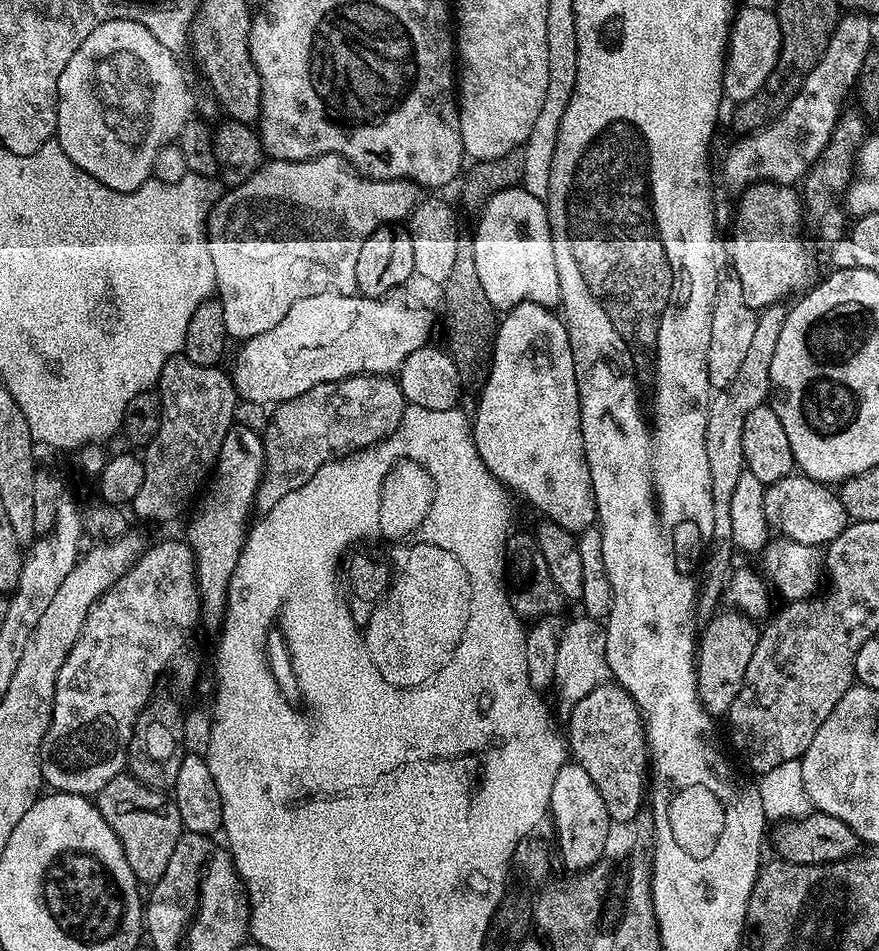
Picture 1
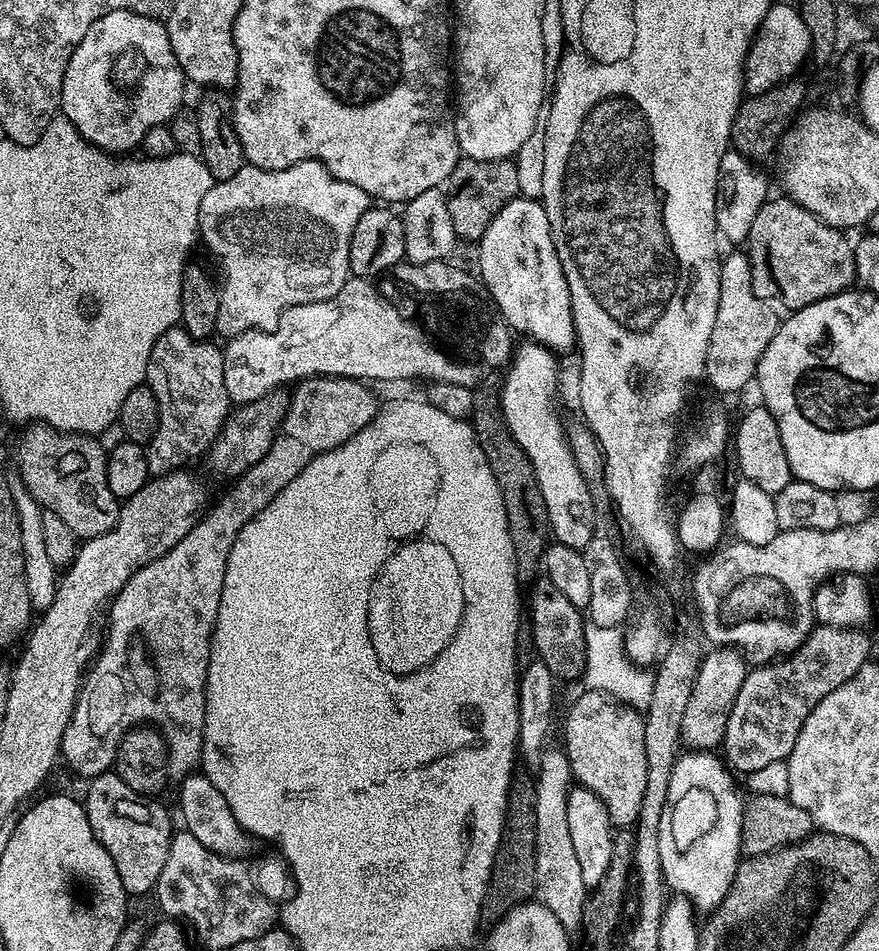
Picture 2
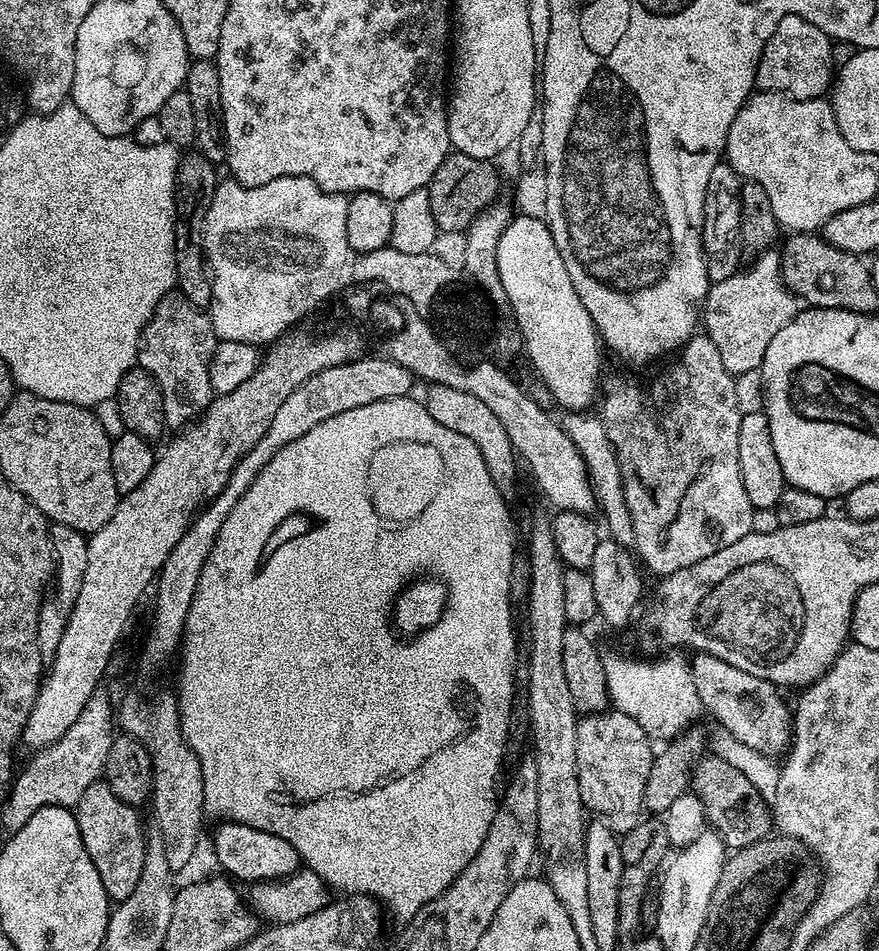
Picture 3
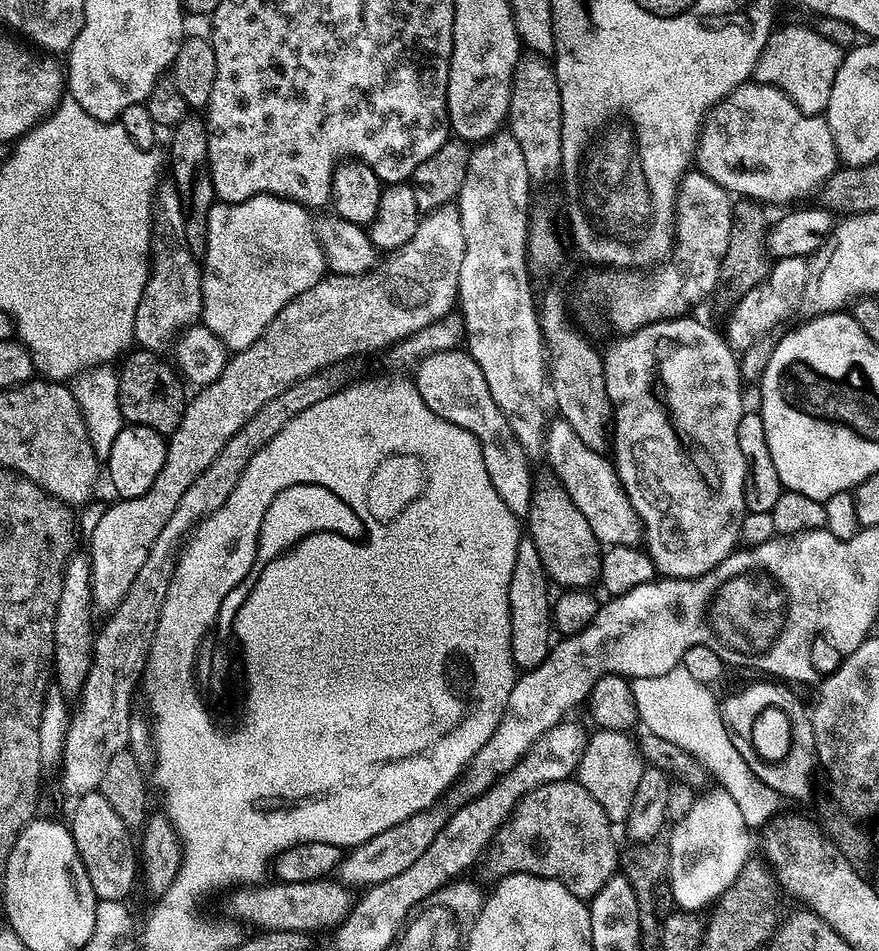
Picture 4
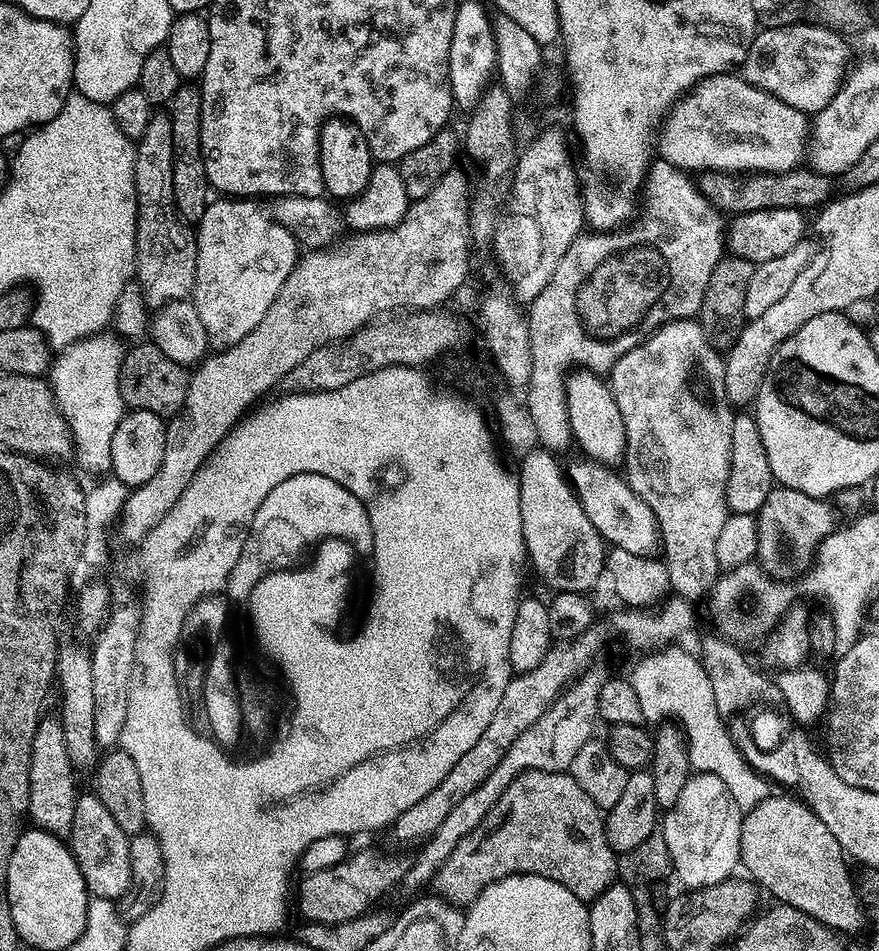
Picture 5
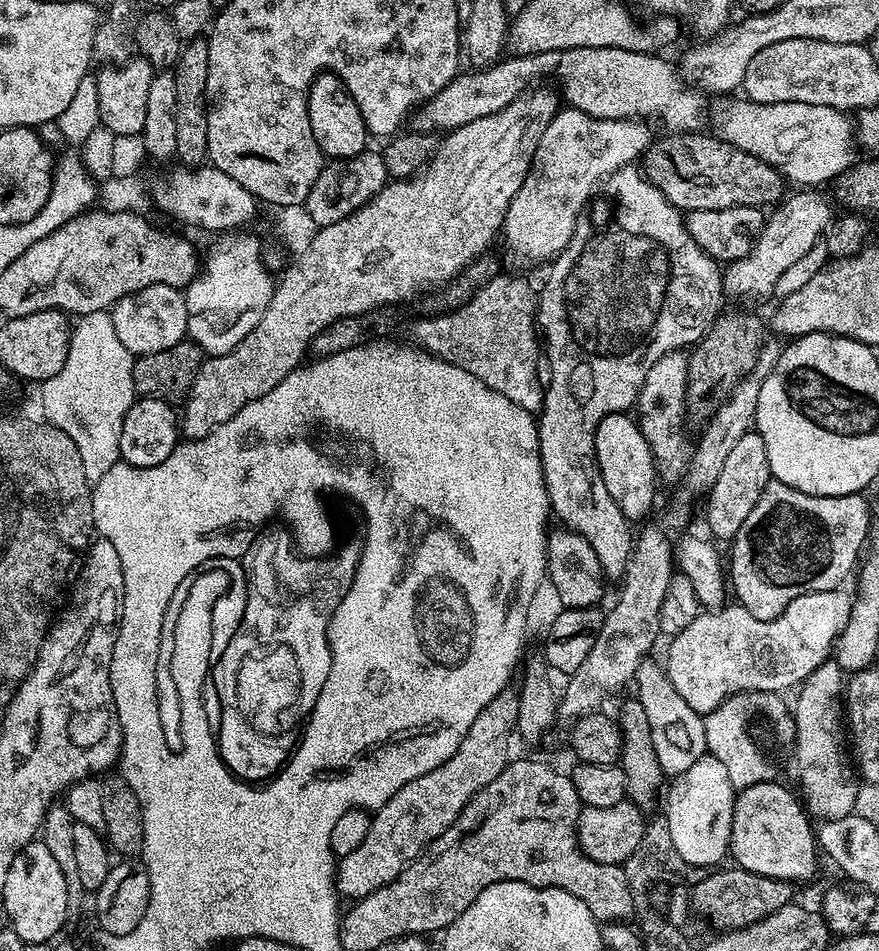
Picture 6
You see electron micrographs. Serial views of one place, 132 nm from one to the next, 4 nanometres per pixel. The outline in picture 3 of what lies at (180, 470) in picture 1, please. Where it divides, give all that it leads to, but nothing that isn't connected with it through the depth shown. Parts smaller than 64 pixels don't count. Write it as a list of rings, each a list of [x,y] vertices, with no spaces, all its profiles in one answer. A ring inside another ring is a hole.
[[[169,294],[160,299],[140,335],[136,363],[156,379],[164,403],[164,422],[169,429],[180,430],[193,423],[212,403],[210,362],[217,343],[211,315],[205,309],[195,308],[179,294]]]

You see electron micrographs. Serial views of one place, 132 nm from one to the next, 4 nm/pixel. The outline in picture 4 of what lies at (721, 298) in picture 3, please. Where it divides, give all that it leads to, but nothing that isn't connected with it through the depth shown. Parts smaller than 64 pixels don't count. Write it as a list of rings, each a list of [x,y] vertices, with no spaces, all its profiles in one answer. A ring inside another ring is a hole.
[[[795,256],[794,258],[782,258],[776,260],[771,265],[771,272],[765,277],[760,284],[754,286],[750,291],[741,295],[736,305],[728,312],[728,321],[725,322],[724,328],[722,327],[722,335],[725,340],[728,341],[728,345],[731,346],[733,352],[737,354],[744,354],[743,352],[747,348],[752,348],[760,339],[763,338],[767,332],[772,332],[779,326],[783,320],[788,320],[799,309],[801,310],[804,303],[803,295],[806,291],[806,284],[808,283],[807,274],[810,269],[810,264],[805,257]]]

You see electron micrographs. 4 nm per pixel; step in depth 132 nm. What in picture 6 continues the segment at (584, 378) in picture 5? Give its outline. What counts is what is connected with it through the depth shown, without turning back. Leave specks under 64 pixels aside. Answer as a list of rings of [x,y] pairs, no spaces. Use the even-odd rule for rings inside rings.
[[[615,412],[602,417],[598,422],[596,461],[602,474],[602,482],[606,482],[606,490],[610,490],[610,498],[618,502],[624,516],[636,522],[639,516],[644,516],[651,510],[652,503],[656,500],[658,469],[639,423],[630,417],[631,415]]]

